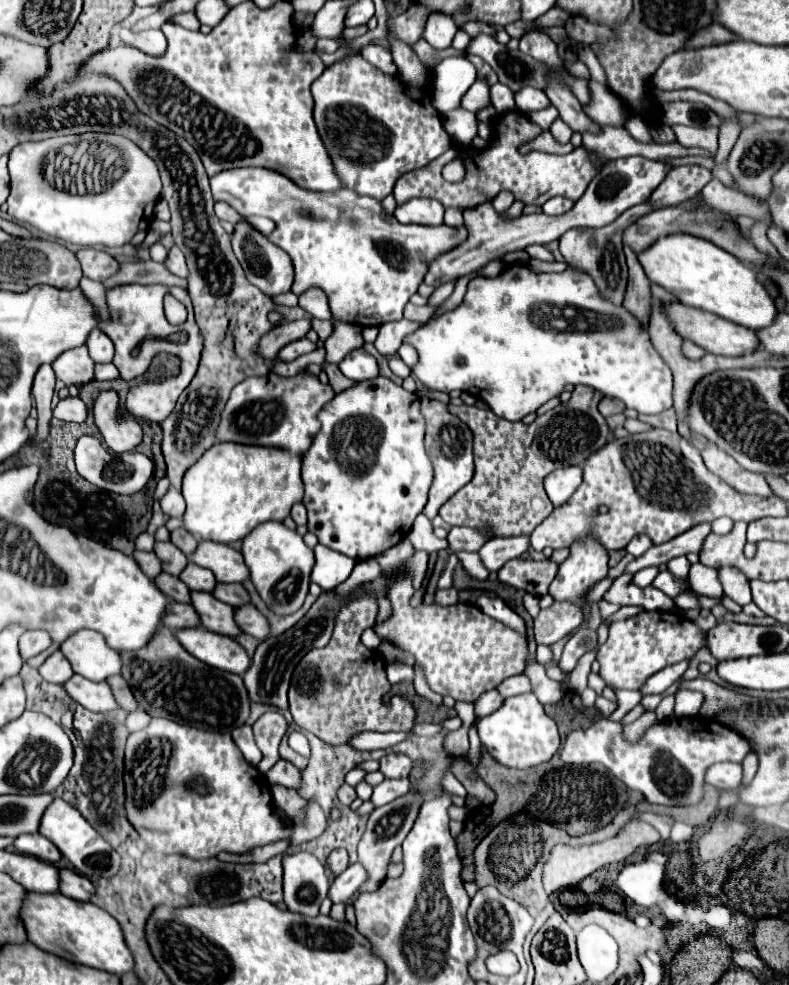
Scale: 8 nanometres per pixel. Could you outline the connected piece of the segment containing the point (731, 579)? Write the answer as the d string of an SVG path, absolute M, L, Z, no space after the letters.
M717 568L719 582L723 586L723 594L733 598L737 604L749 604L751 602L751 588L747 576L739 572L739 568Z

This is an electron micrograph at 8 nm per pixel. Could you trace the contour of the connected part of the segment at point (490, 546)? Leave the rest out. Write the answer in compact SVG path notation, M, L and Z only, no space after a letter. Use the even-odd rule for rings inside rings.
M525 534L513 538L491 538L479 548L479 558L489 572L497 572L505 562L521 556L527 550L527 544L529 538Z

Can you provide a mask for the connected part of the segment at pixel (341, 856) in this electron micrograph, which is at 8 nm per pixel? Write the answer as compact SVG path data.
M337 848L327 856L327 870L333 876L339 876L339 872L347 870L349 866L349 858L347 858L347 850L345 848Z

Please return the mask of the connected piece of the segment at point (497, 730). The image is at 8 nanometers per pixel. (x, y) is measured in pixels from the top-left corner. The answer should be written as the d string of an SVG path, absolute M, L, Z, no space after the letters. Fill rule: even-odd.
M527 692L523 696L505 698L499 710L481 718L479 720L479 738L481 738L481 744L489 750L489 754L497 762L501 762L509 768L529 768L535 764L543 764L543 762L551 760L551 756L561 746L557 724L543 712L541 702L531 692Z

